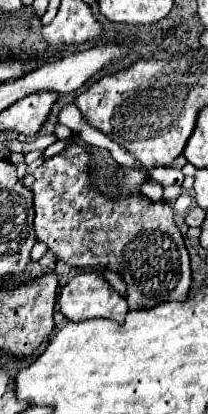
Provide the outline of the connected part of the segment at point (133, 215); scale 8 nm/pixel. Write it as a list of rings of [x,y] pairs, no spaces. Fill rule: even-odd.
[[[72,144],[64,152],[46,160],[42,166],[38,166],[36,170],[28,172],[22,178],[22,184],[34,194],[34,214],[36,214],[34,230],[36,230],[38,240],[48,244],[48,248],[54,252],[56,258],[64,260],[66,264],[74,268],[116,270],[128,284],[126,300],[128,300],[130,310],[144,310],[144,308],[156,306],[158,302],[168,302],[168,300],[186,300],[188,288],[192,282],[192,270],[190,270],[190,256],[184,246],[182,232],[172,220],[174,210],[166,206],[164,200],[152,202],[150,198],[142,194],[116,196],[116,198],[102,194],[88,182],[90,162],[92,162],[90,150],[78,144]]]

